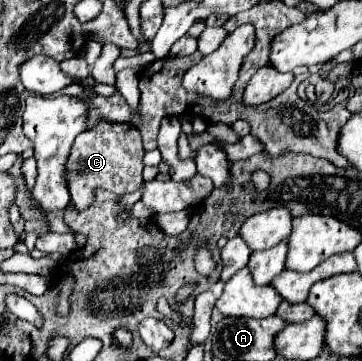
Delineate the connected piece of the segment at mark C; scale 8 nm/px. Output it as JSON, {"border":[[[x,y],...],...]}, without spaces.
{"border":[[[107,120],[95,122],[91,130],[85,130],[77,136],[67,156],[65,178],[71,192],[71,204],[77,210],[89,208],[99,188],[109,190],[117,196],[125,192],[135,192],[143,182],[143,176],[141,176],[143,154],[145,150],[141,144],[141,132],[133,124],[127,124],[127,122],[119,124],[119,122],[107,122]]]}

